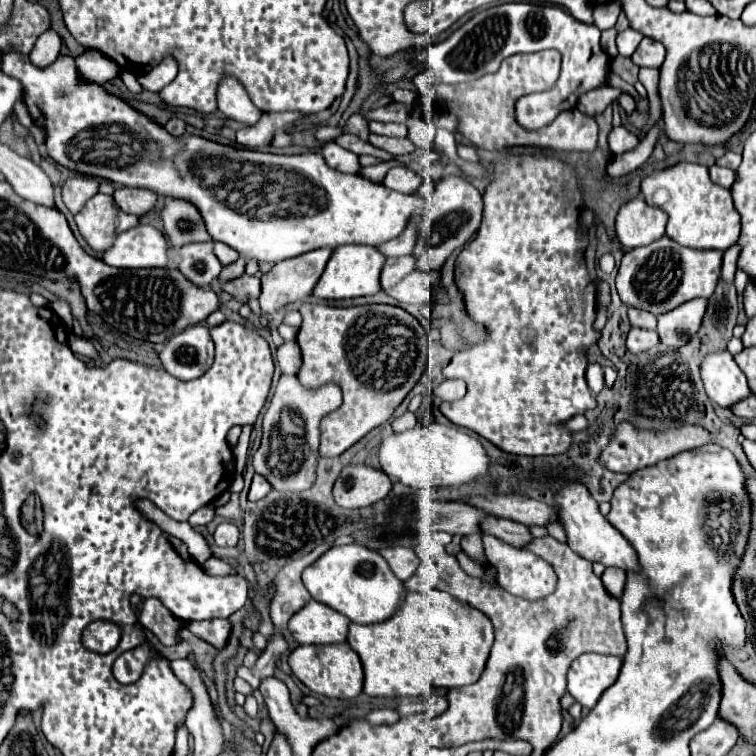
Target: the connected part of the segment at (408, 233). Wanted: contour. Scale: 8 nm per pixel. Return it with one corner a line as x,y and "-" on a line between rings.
415,217
411,221
411,225
393,241
389,243
381,243
377,245
381,249
381,253
385,253
385,257
401,257
401,255
411,255
413,245
415,245
415,237
417,237
417,227
421,223
423,217

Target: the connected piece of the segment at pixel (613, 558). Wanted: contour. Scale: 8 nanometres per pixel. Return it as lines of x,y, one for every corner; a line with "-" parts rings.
565,485
559,491
557,497
557,507
559,507
559,515
561,515
561,523
563,529
569,537
569,547
581,555
583,559
589,559
593,563
603,563
605,567
617,567
623,569
625,573
629,571
639,571
639,561
637,561
637,553
631,547
631,543
599,513
597,509
597,501
593,497
589,497
589,491
579,485

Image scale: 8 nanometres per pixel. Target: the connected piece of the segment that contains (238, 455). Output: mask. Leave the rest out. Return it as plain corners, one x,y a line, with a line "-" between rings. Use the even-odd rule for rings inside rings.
253,425
242,427
241,437
239,437
237,445
232,449
233,456
235,457
235,472
237,474
242,474
246,467
249,457
251,431
253,431

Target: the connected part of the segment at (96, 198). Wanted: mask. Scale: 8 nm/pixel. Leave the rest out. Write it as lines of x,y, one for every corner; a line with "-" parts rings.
97,193
75,215
75,223
83,239
89,243
89,247
103,253
113,245
113,239
119,233
135,227
139,219
117,209
111,195

